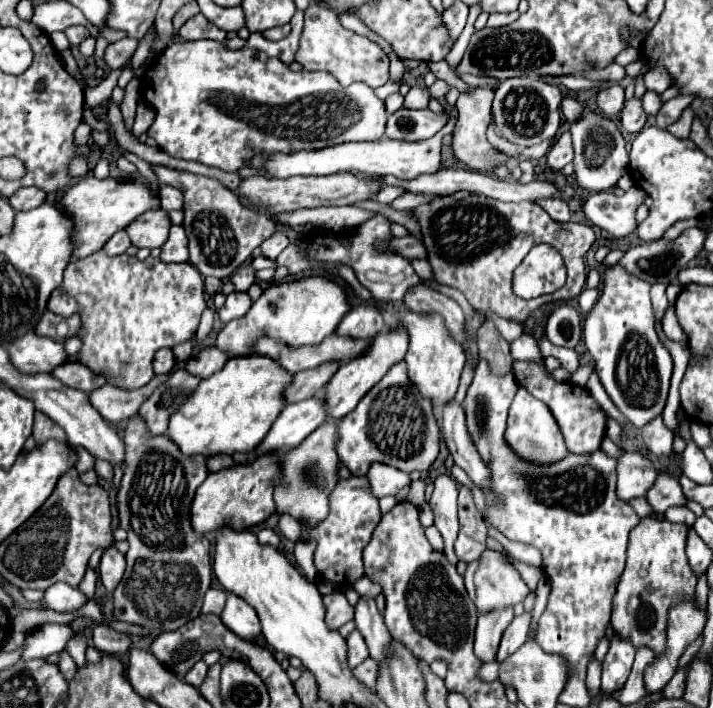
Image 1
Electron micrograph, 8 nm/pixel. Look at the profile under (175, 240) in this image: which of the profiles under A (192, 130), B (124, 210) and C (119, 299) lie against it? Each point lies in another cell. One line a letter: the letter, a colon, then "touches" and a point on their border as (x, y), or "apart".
A: apart
B: apart
C: touches (172, 262)

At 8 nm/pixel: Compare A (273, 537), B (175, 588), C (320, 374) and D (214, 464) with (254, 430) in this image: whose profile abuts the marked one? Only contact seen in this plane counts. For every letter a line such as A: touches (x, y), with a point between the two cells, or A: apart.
A: apart
B: touches (181, 450)
C: touches (287, 388)
D: touches (218, 453)

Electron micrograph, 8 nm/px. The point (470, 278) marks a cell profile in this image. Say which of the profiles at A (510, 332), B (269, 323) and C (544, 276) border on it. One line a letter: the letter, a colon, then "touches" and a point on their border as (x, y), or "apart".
A: touches (502, 317)
B: apart
C: touches (521, 262)

